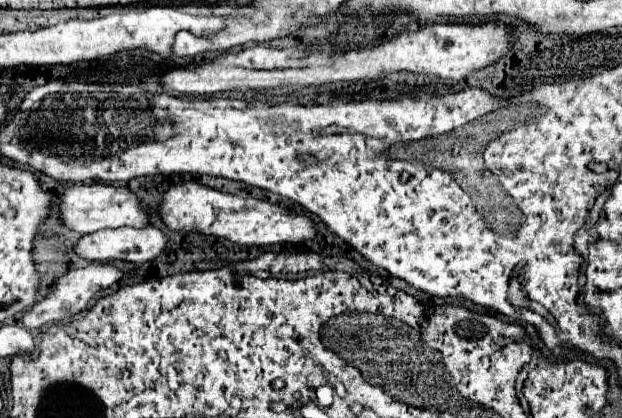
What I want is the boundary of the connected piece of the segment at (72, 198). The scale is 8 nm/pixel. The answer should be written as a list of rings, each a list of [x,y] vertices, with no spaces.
[[[71,184],[65,186],[63,196],[59,198],[61,204],[61,220],[67,224],[71,230],[81,232],[81,234],[91,234],[103,228],[121,228],[121,226],[131,226],[131,228],[147,228],[153,226],[149,218],[149,210],[143,206],[143,202],[131,192],[129,188],[123,186],[109,186],[109,184]]]

